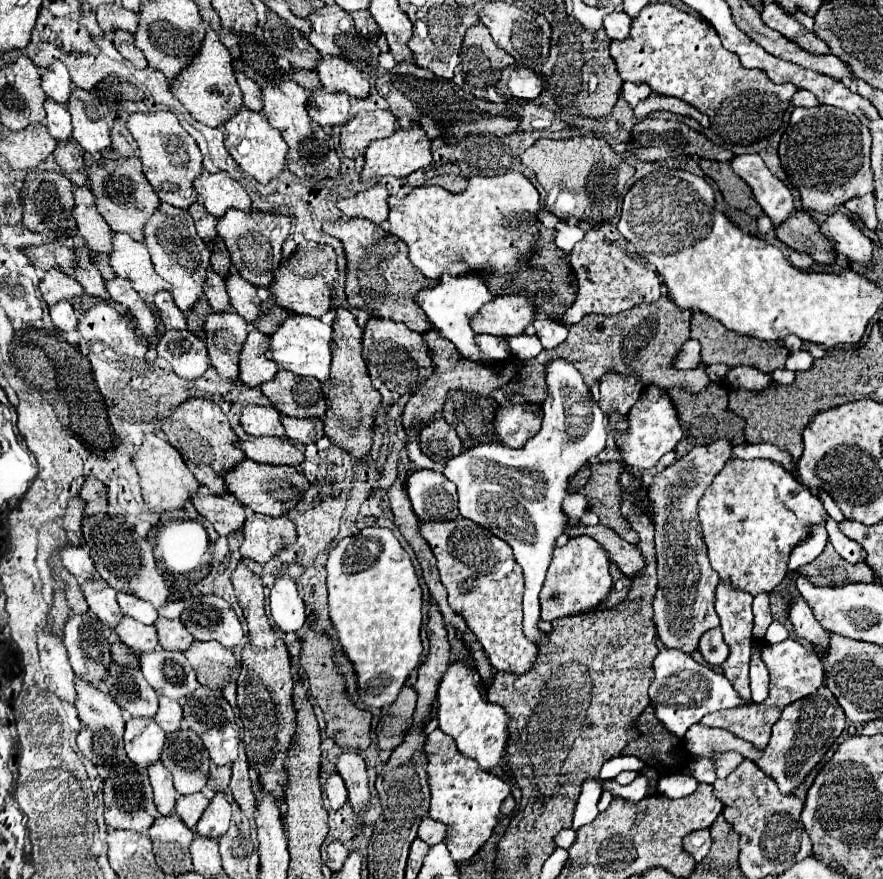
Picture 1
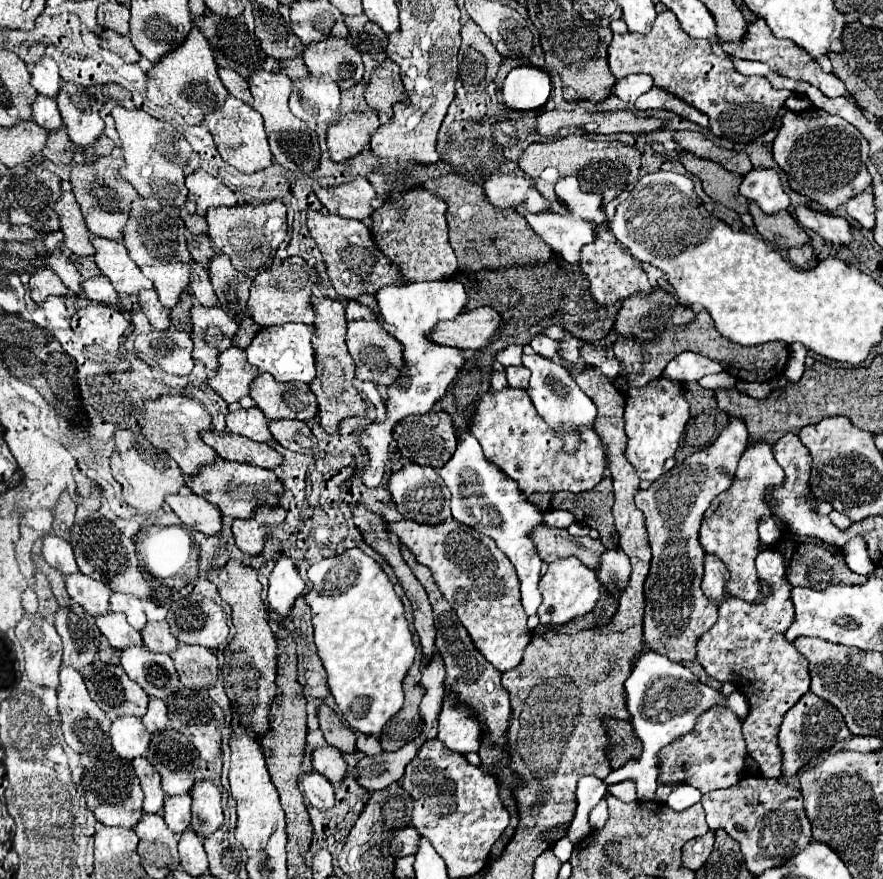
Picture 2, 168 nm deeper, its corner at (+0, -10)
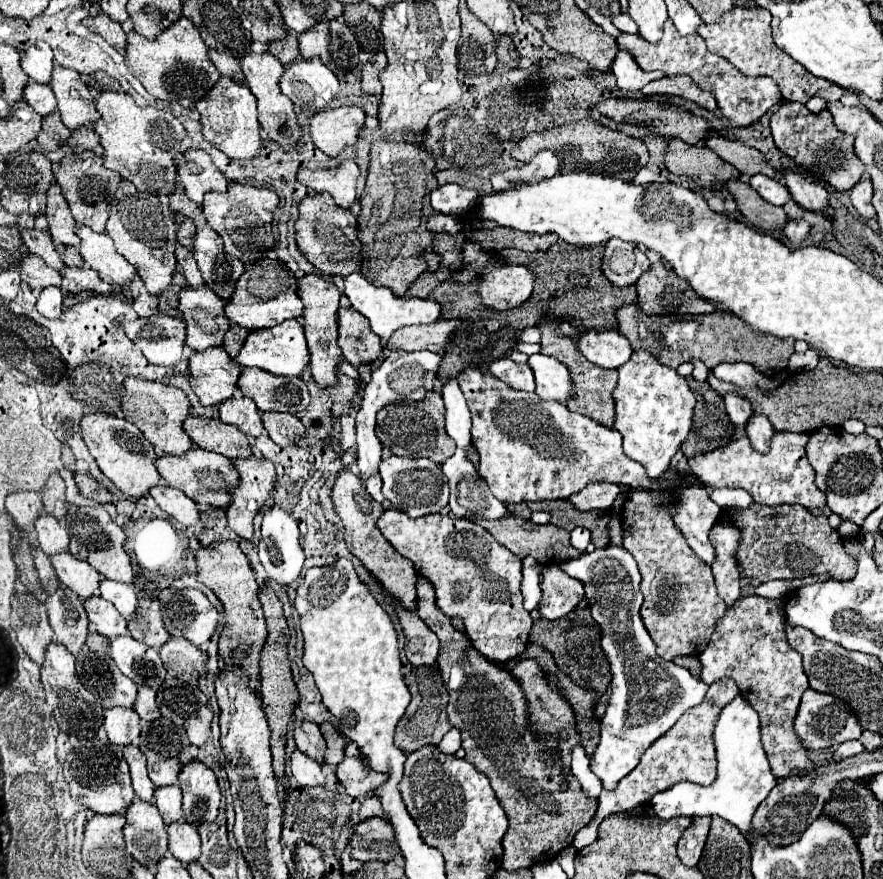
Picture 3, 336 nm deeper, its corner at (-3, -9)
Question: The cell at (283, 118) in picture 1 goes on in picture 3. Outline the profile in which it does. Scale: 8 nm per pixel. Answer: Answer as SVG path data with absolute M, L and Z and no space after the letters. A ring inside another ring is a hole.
M248 53L242 59L242 71L246 77L246 85L250 87L252 95L258 99L258 121L260 121L266 137L270 141L278 143L286 151L296 149L302 139L302 127L300 127L298 117L294 113L292 101L286 95L282 95L282 91L280 91L280 75L284 73L282 63L272 53L264 53L264 55Z

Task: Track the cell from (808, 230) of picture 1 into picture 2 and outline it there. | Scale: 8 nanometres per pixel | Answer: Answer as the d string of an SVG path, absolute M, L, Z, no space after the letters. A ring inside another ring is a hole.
M749 202L749 214L753 216L757 232L779 250L803 246L809 242L805 230L787 210L781 210L777 214L765 214L757 204Z

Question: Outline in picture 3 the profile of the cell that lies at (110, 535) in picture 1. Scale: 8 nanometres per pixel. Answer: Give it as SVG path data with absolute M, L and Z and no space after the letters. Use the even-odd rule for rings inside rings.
M70 507L66 515L66 529L70 533L70 553L76 559L88 561L106 579L134 583L132 561L124 549L126 533L110 519L108 511L104 511L102 507Z

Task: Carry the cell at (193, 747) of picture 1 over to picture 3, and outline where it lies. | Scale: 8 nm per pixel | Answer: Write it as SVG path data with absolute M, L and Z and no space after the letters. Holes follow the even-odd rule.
M164 717L142 723L140 751L146 755L154 785L176 785L182 767L192 761L188 735Z

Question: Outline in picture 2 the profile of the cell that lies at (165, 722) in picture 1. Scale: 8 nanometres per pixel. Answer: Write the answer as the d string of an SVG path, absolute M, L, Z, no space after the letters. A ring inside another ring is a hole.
M149 698L149 706L147 706L147 712L143 716L143 724L149 732L159 732L159 730L165 730L169 726L167 706L163 700Z

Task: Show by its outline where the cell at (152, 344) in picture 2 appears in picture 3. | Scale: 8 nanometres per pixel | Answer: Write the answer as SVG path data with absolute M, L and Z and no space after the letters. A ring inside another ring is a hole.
M152 317L138 319L124 325L124 333L142 349L144 357L152 365L176 367L182 359L186 341L186 323L174 317Z

